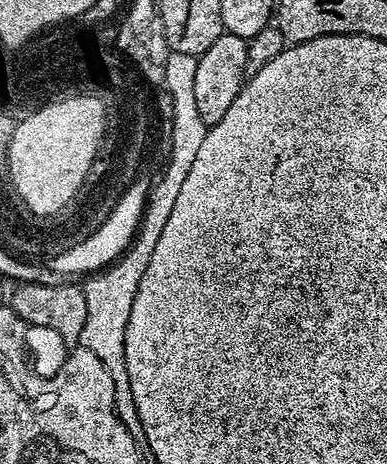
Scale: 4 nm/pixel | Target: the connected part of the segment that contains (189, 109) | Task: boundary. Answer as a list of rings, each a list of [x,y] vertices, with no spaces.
[[[170,52],[166,64],[164,87],[172,97],[172,151],[167,157],[157,180],[150,186],[147,202],[143,208],[143,217],[139,221],[139,232],[136,233],[131,246],[126,249],[117,261],[112,261],[106,269],[90,274],[81,288],[85,295],[85,327],[81,327],[79,345],[93,351],[101,363],[105,363],[105,371],[113,378],[113,399],[115,413],[125,423],[129,435],[140,443],[145,442],[145,431],[141,427],[141,419],[137,415],[137,403],[133,403],[133,391],[129,391],[129,371],[125,371],[125,327],[129,327],[129,311],[133,311],[133,299],[137,299],[137,283],[141,283],[141,275],[145,275],[145,267],[149,267],[149,259],[157,247],[157,238],[165,228],[165,222],[173,212],[177,194],[181,191],[181,183],[185,183],[193,159],[197,159],[197,150],[205,139],[209,126],[201,123],[201,115],[197,111],[197,102],[193,91],[193,82],[197,76],[198,57]]]

